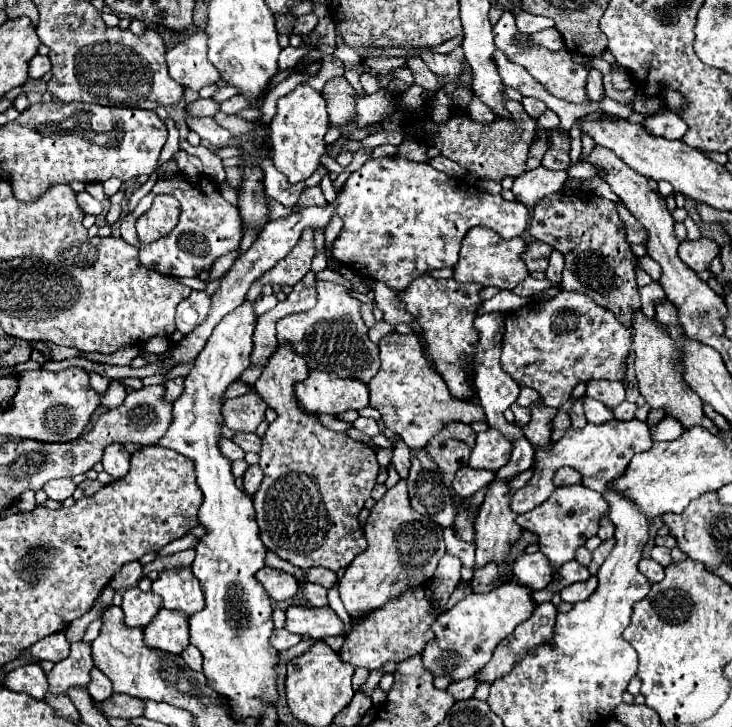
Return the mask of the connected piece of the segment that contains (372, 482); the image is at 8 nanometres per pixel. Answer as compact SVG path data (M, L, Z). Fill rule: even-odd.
M284 342L278 344L254 384L264 402L278 412L278 418L264 434L272 438L268 438L268 444L258 452L264 480L252 496L252 502L260 538L270 552L298 568L322 566L338 572L366 548L366 536L358 524L358 514L376 486L380 466L370 446L348 438L344 432L324 428L296 404L292 384L304 380L304 376L308 376L306 362L296 354L290 342ZM316 436L326 436L326 444ZM260 494L264 494L268 502L260 502Z

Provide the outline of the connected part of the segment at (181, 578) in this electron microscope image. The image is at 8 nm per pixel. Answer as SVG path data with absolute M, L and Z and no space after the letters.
M190 568L160 572L158 580L152 582L152 592L162 598L162 608L166 610L178 610L190 616L204 608L200 582L192 576Z

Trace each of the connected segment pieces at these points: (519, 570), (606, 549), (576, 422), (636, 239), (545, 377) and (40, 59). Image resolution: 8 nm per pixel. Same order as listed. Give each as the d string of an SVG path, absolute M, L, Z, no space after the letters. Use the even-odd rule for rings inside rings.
M542 552L536 554L522 554L516 558L512 568L518 584L528 586L530 590L542 590L552 580L552 566L544 558Z
M610 538L610 540L604 540L594 552L592 552L592 562L590 562L590 566L588 566L588 570L592 570L592 574L596 574L598 572L598 568L602 566L602 562L608 558L608 554L612 552L612 548L614 548L614 544L616 544L616 540L614 538Z
M578 400L572 408L570 408L570 420L572 420L572 426L576 428L584 428L588 424L586 416L584 416L584 410L582 410L582 400Z
M616 202L616 210L626 228L626 240L634 244L644 244L644 230L640 228L640 224L636 224L636 218L632 218L632 214L624 208L624 202Z
M560 290L550 300L528 302L522 308L502 314L502 370L520 386L530 386L540 392L542 402L560 408L570 400L572 388L578 382L604 378L622 380L622 362L630 350L632 330L622 326L604 306L592 304L588 296Z
M34 56L32 60L30 60L30 78L42 78L44 74L48 74L50 72L50 68L52 68L52 64L50 64L50 58L48 56Z

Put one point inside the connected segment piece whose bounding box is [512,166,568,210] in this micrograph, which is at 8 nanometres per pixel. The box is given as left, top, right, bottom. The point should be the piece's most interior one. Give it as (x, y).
(531, 187)

